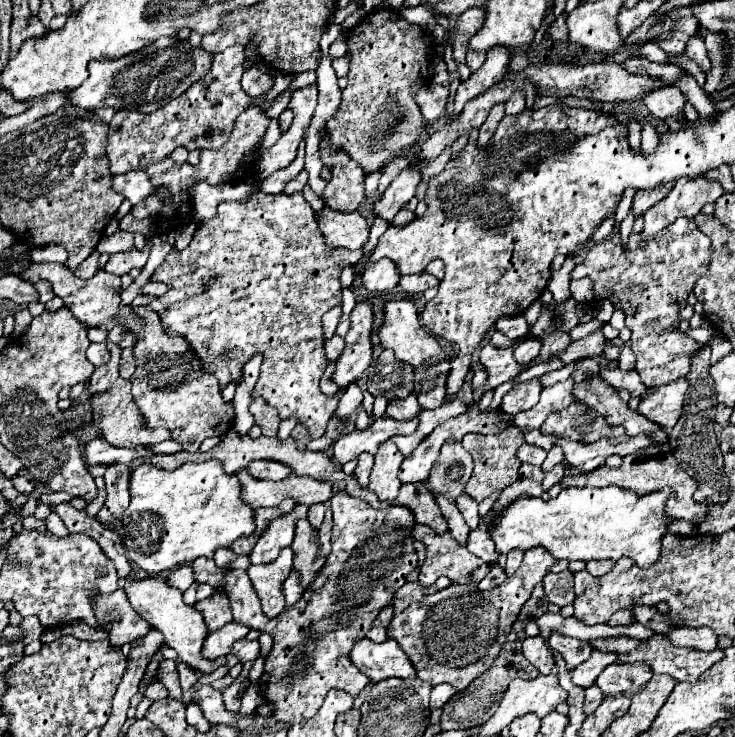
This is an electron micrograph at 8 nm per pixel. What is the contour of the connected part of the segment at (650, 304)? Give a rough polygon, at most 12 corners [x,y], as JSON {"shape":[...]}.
{"shape":[[680,218],[610,234],[570,272],[626,314],[644,386],[688,374],[676,316],[710,238]]}

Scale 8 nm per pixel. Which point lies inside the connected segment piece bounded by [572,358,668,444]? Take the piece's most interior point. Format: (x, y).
(587, 387)

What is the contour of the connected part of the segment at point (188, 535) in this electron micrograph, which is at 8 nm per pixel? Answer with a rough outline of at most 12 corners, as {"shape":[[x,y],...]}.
{"shape":[[218,460],[138,464],[122,540],[150,576],[252,536]]}

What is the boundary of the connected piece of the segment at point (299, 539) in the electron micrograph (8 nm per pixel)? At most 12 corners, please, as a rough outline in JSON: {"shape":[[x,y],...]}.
{"shape":[[308,520],[296,522],[294,568],[302,586],[316,578],[318,532]]}

